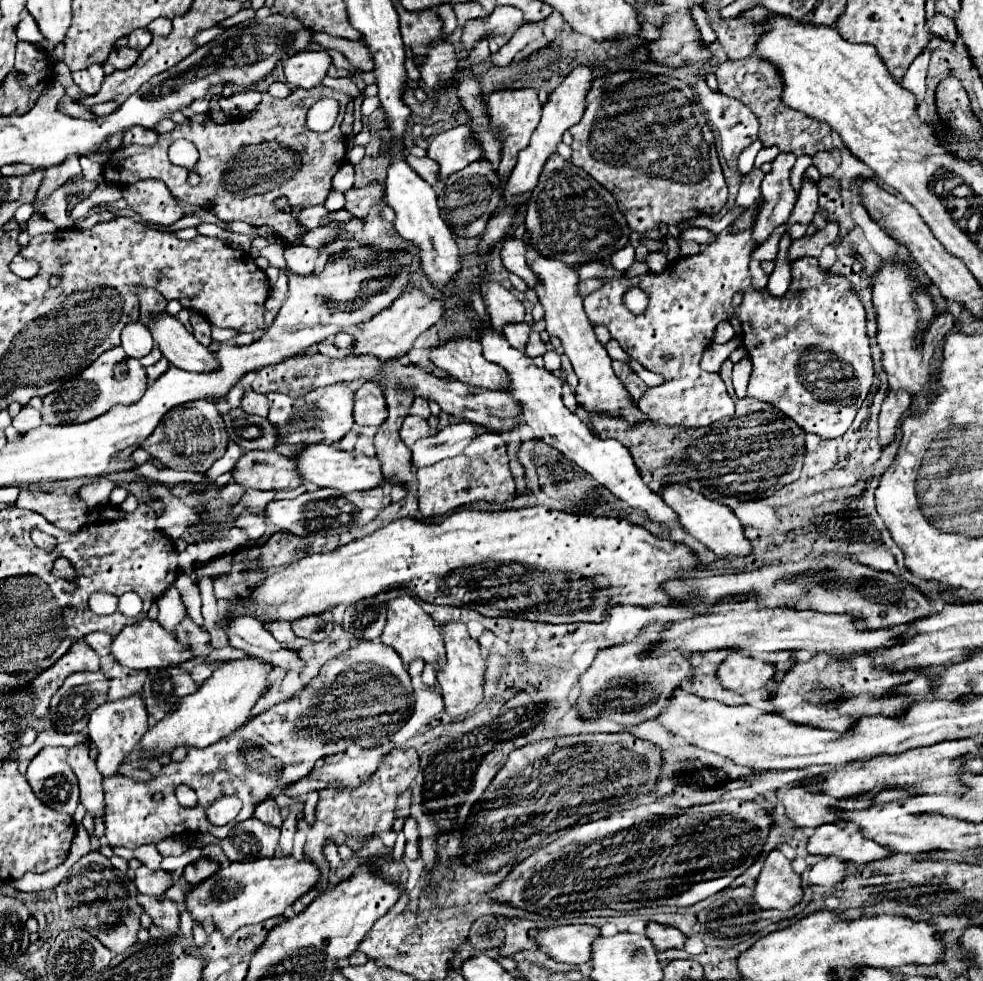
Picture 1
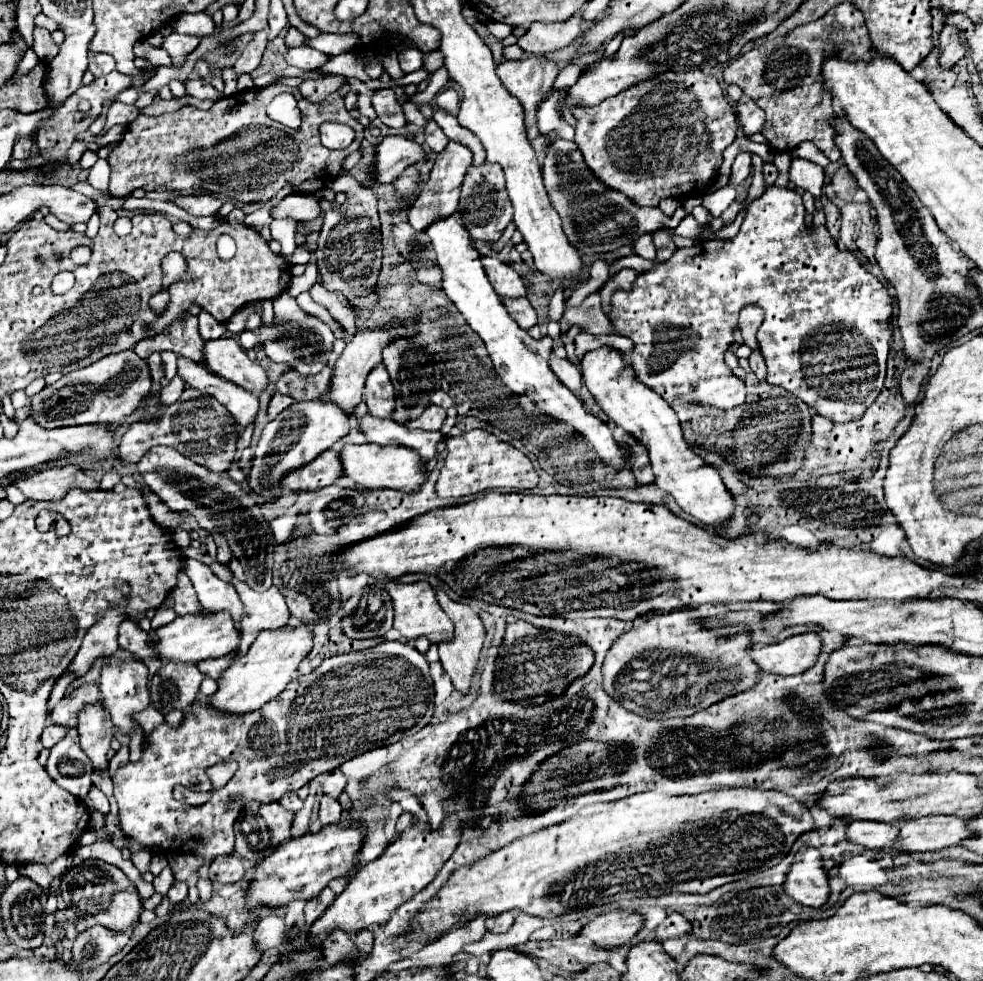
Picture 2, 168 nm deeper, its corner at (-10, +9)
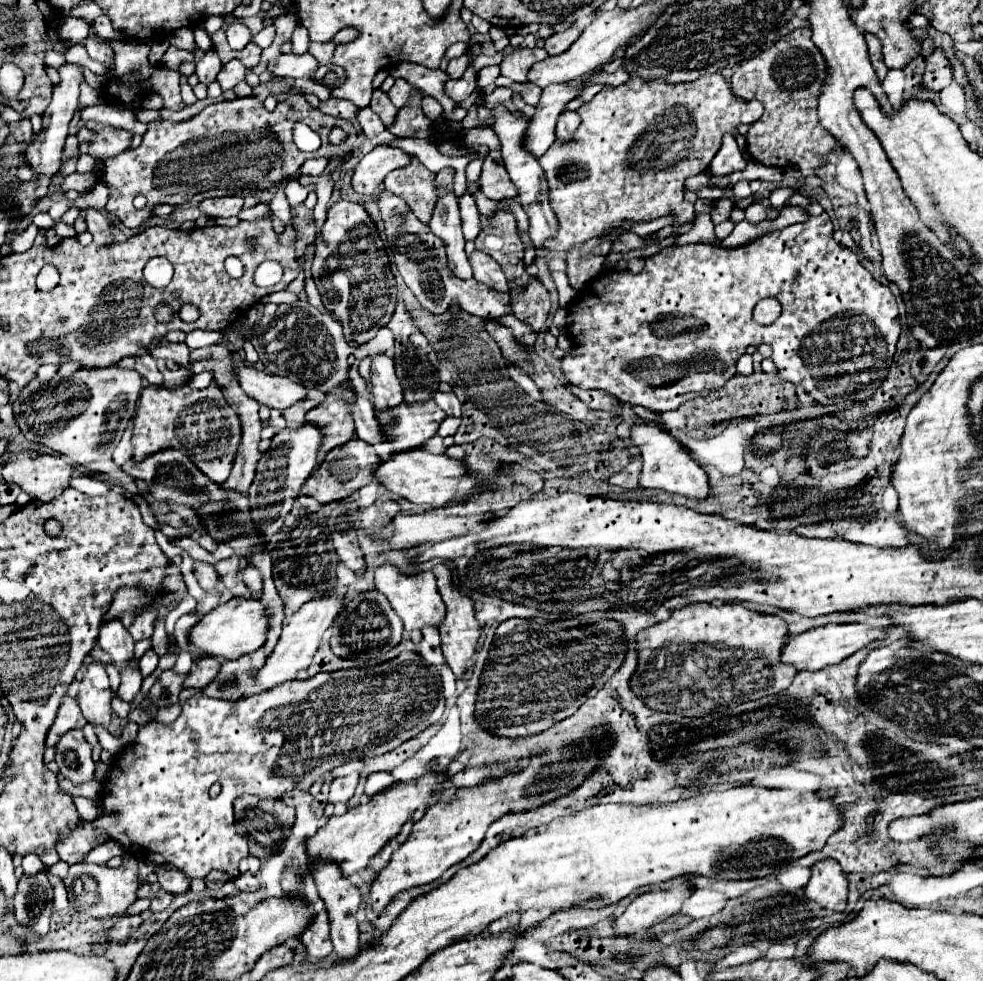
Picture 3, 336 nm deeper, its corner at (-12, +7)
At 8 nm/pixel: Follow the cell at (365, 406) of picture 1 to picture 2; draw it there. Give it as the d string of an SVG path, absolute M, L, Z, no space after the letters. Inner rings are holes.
M380 363L366 379L366 405L368 413L374 417L390 417L394 411L394 387L390 383L386 367Z

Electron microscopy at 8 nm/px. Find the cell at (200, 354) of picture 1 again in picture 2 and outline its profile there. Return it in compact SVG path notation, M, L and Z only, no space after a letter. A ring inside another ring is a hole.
M234 337L204 341L202 353L204 365L210 371L252 393L260 393L268 383L266 371L256 361L250 361L246 357L246 353L242 351Z

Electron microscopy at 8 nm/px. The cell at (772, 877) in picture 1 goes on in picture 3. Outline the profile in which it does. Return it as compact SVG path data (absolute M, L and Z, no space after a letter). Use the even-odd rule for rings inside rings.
M824 859L812 867L810 883L804 889L806 897L830 911L844 911L848 903L848 879L838 861Z

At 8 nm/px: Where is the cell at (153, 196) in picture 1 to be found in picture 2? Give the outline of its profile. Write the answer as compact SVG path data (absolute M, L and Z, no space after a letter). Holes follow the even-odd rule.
M202 193L202 195L178 195L172 199L172 203L176 203L178 207L182 207L184 211L188 211L190 215L202 217L202 215L214 215L220 207L222 201L210 193Z

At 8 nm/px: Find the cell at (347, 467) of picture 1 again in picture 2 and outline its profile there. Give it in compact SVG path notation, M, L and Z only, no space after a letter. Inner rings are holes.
M344 445L340 449L340 463L346 477L360 483L362 489L398 489L398 491L418 491L424 483L424 461L410 451L410 447L398 445Z

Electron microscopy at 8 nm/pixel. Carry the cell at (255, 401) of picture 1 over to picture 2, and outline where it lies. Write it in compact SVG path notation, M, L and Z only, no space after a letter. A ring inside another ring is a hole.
M274 393L274 395L272 395L272 399L270 399L270 403L268 403L268 417L270 417L270 419L274 419L274 417L276 417L280 411L284 411L292 401L294 401L294 399L292 399L292 397L288 397L288 395Z

